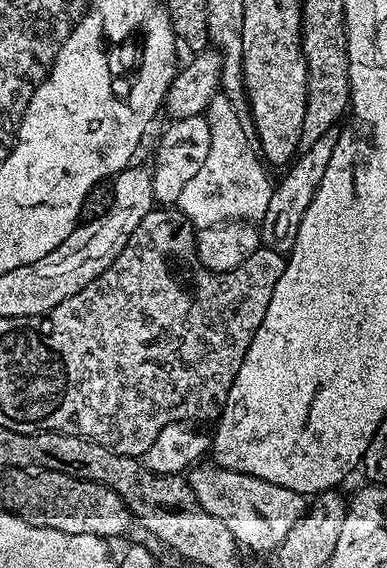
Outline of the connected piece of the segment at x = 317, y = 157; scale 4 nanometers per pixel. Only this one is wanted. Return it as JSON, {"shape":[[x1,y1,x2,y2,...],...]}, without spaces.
{"shape":[[329,135,318,139,318,143,307,146,287,166,284,178,275,184,270,195,270,204,266,213,259,220,260,241,265,248,288,247,296,238,298,227,302,223,302,215,306,207,310,207,310,199,314,199,314,193,318,191,318,185,322,183,322,177,326,175,326,167,330,164,332,148,336,146,336,137]]}

